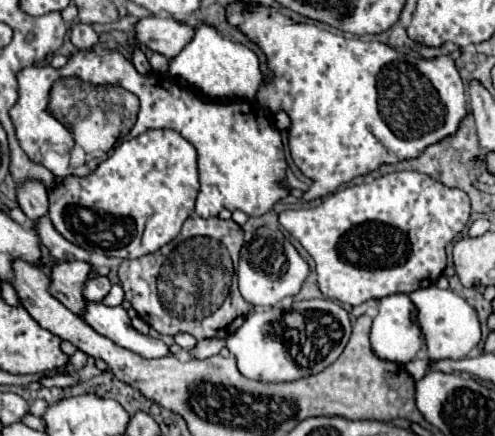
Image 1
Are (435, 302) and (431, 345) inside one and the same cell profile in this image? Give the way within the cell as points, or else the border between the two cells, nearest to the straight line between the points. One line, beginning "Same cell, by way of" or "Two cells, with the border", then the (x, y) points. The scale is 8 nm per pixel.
Same cell, by way of (432, 328)

